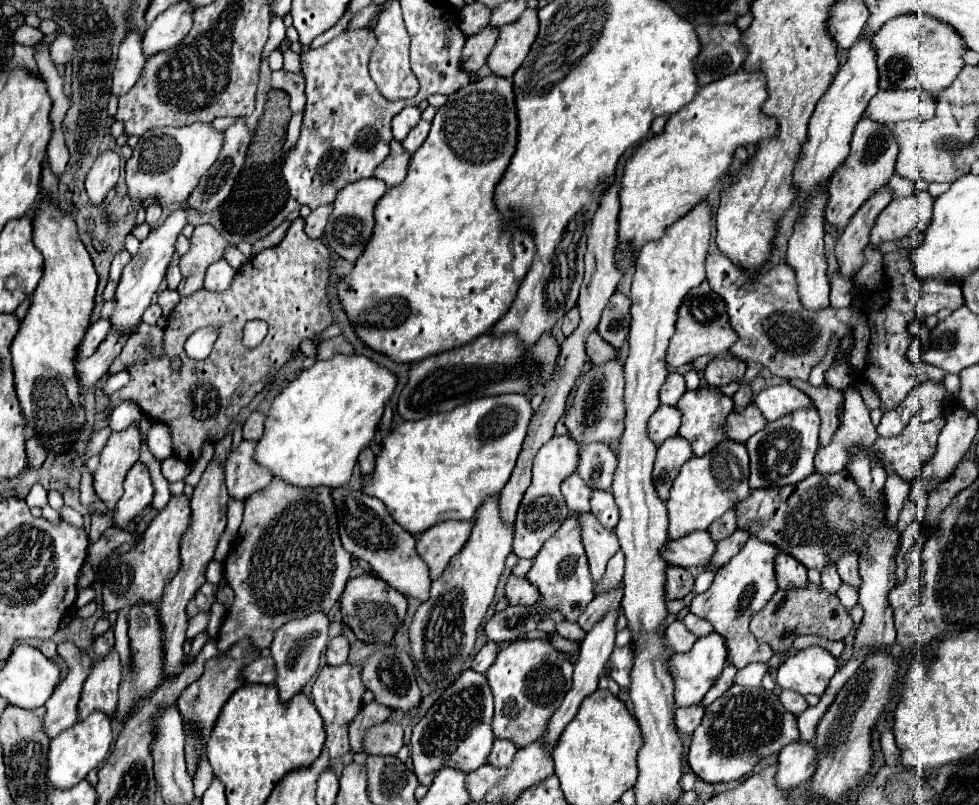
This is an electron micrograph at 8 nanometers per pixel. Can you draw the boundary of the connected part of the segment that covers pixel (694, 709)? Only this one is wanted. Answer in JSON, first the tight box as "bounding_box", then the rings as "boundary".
{"bounding_box":[675,706,703,734],"boundary":[[[691,706],[691,708],[677,708],[675,710],[675,728],[679,728],[681,734],[693,734],[697,724],[703,718],[703,708],[701,706]]]}

